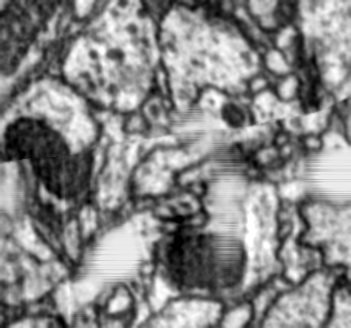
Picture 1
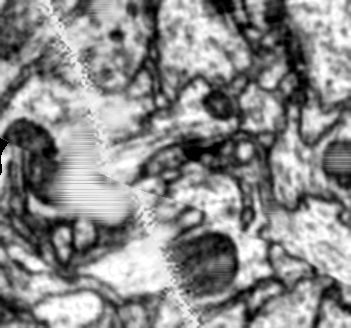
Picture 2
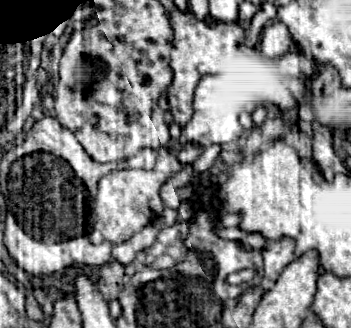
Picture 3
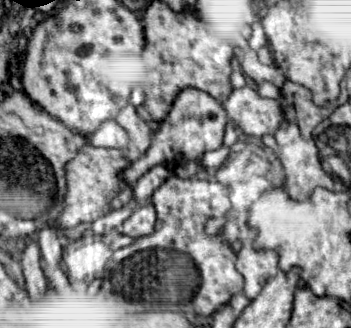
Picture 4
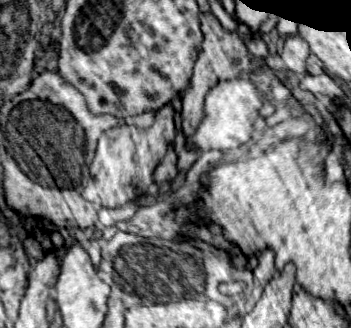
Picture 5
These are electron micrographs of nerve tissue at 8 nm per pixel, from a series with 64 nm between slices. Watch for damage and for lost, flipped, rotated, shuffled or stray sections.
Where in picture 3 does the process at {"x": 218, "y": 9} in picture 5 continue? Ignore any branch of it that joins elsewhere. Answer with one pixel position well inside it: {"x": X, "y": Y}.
{"x": 180, "y": 0}

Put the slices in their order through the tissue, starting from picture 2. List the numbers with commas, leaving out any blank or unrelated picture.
2, 1, 4, 3, 5

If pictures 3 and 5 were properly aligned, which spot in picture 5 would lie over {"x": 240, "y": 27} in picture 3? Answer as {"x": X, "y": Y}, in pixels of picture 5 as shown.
{"x": 262, "y": 33}

